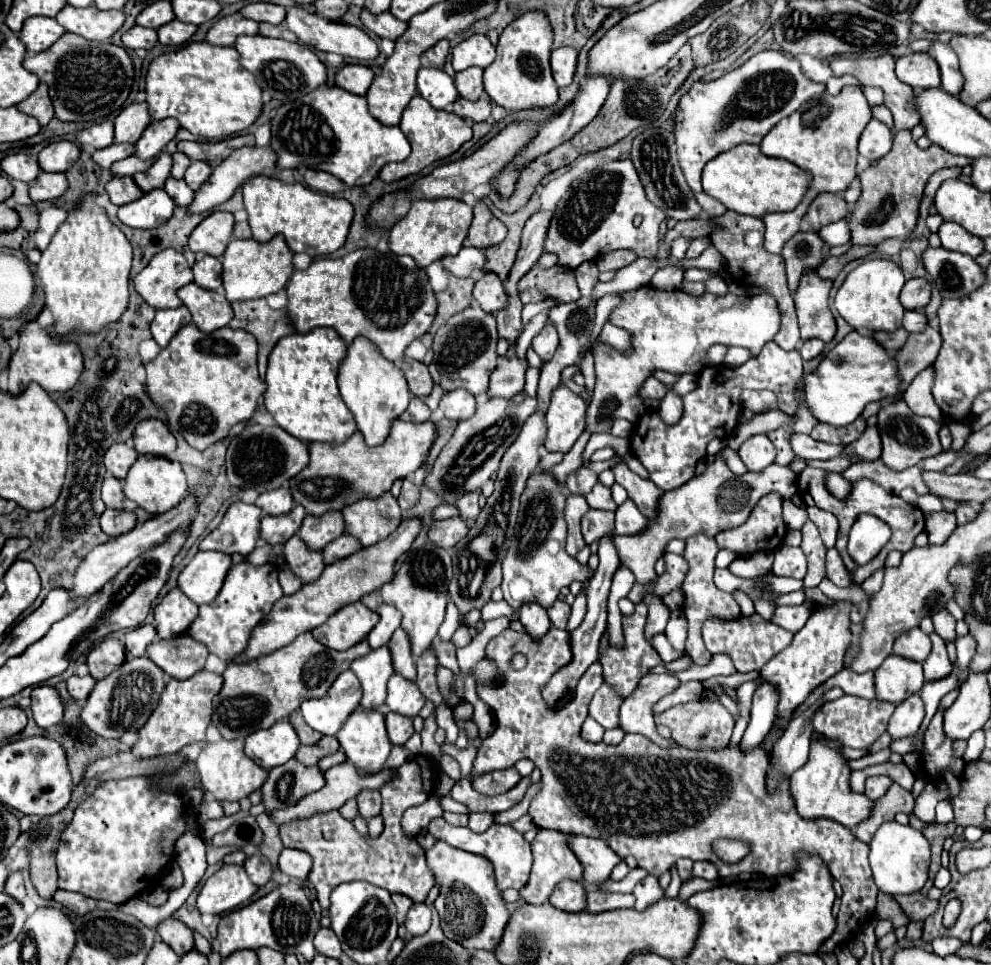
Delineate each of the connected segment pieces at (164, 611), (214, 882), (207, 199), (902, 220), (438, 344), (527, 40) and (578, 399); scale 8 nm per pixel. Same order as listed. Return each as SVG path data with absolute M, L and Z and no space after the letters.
M171 589L155 607L157 635L161 639L181 635L189 629L195 617L197 617L197 605L181 589Z
M223 865L201 887L197 897L197 909L211 915L227 913L247 903L255 895L255 891L257 887L249 881L243 867Z
M241 147L237 151L233 151L223 163L219 163L213 173L209 175L209 179L195 191L195 197L193 197L193 203L187 207L189 215L195 215L195 213L205 213L205 211L211 211L213 207L225 203L239 185L243 185L243 181L247 181L251 175L273 175L275 171L275 157L271 147Z
M897 131L893 137L893 149L869 169L859 173L863 193L849 217L851 241L855 245L881 245L889 237L913 239L919 221L919 203L929 177L939 169L965 167L971 165L971 161L973 159L969 157L951 155L937 145L919 149L911 139L911 131Z
M467 307L465 311L453 315L435 335L433 351L435 357L429 365L433 381L443 391L465 389L471 395L487 393L489 375L497 367L497 329L491 313L485 313L481 307Z
M525 11L509 23L497 43L497 59L485 69L485 93L493 103L509 111L529 107L551 107L557 101L557 85L551 77L551 45L553 27L543 11Z
M565 385L551 393L547 411L547 451L567 453L585 431L585 399Z

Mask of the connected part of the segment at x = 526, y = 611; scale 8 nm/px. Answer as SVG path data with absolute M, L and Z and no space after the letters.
M525 603L519 609L519 621L525 625L527 633L531 633L533 637L539 637L539 639L551 627L549 615L547 615L547 611L539 603Z

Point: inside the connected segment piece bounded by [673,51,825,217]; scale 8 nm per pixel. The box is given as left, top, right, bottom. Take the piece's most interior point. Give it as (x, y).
(740, 107)

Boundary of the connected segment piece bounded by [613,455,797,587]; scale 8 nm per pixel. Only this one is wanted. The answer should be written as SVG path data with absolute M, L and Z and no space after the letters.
M717 455L701 475L695 475L693 479L689 479L689 483L659 497L657 515L653 519L647 519L647 527L641 531L641 535L613 535L613 545L619 553L621 563L633 571L635 581L649 587L657 581L655 561L663 557L665 547L671 539L687 541L689 537L699 533L715 537L719 531L739 527L747 521L757 501L769 491L779 491L783 499L789 499L793 493L797 493L797 475L789 467L781 467L777 463L761 473L747 471L743 475L735 475L727 467L723 457Z

